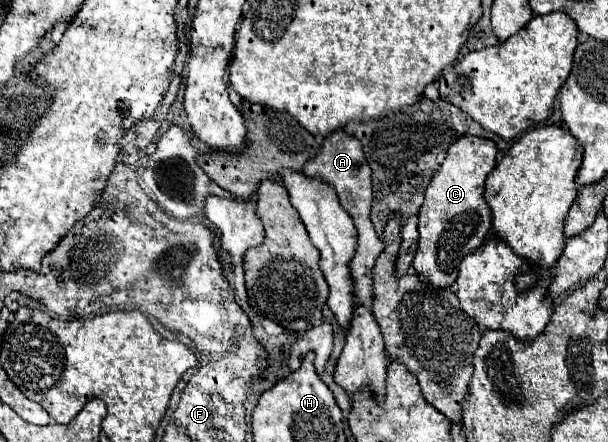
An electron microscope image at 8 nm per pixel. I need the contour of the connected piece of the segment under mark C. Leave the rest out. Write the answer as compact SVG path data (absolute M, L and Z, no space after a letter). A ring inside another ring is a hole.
M460 136L450 144L446 160L440 164L424 194L424 204L418 214L420 240L414 256L414 270L420 276L426 276L428 284L434 288L452 286L458 276L462 256L482 246L484 238L492 230L492 212L484 200L484 188L488 174L496 166L496 154L498 150L492 140Z

